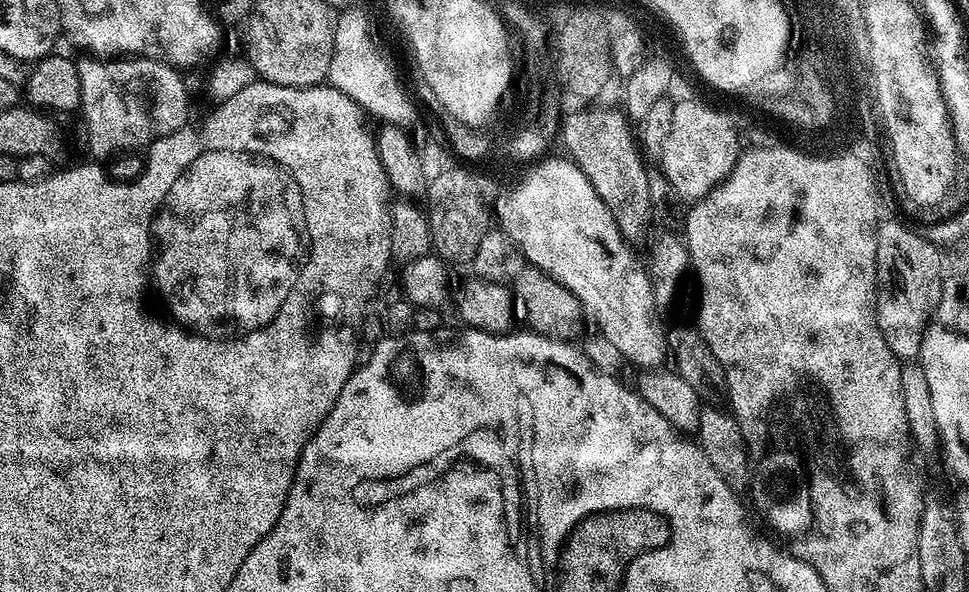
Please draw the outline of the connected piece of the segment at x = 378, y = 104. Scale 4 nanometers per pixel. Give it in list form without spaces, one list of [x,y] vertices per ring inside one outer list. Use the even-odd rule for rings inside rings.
[[[354,8],[343,11],[338,17],[334,34],[334,54],[326,77],[327,83],[351,98],[365,113],[380,118],[381,123],[409,129],[419,121],[420,114],[406,94],[395,70],[380,50],[367,16]]]

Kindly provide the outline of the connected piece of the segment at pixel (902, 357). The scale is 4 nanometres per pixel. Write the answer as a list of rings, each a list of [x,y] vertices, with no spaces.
[[[889,224],[884,231],[876,237],[876,325],[882,330],[882,334],[886,338],[886,346],[890,346],[890,350],[896,355],[896,359],[901,362],[912,362],[919,357],[920,347],[922,346],[922,338],[924,333],[930,327],[930,321],[933,319],[934,313],[940,307],[940,299],[946,287],[946,280],[940,277],[940,260],[936,260],[936,252],[932,252],[932,248],[928,248],[928,240],[916,228],[905,231],[904,228],[892,227]]]

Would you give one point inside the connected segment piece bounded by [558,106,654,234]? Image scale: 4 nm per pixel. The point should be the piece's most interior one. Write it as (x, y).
(600, 141)

